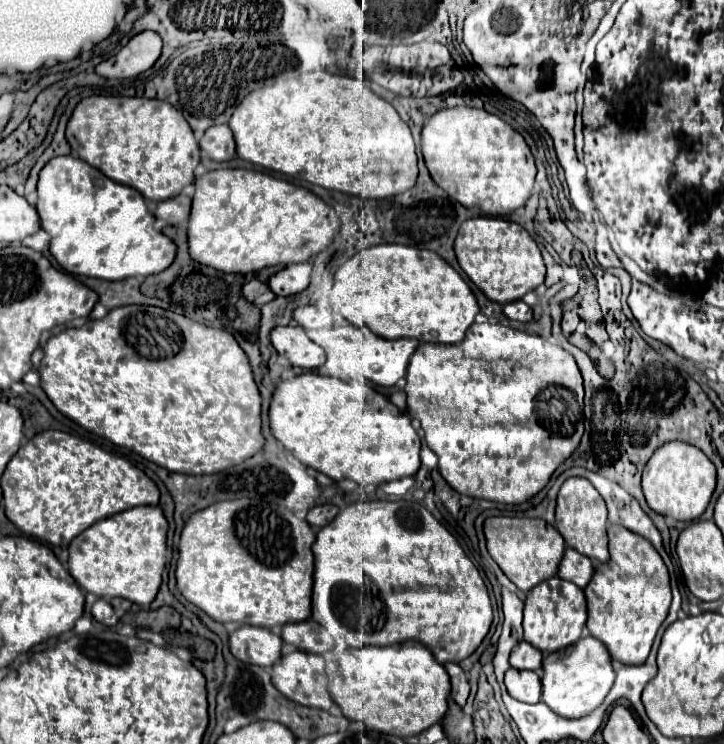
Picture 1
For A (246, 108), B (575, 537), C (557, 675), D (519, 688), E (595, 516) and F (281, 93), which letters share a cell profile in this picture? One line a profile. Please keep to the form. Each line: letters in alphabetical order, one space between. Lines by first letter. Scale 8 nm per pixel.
A F
B E
C
D

